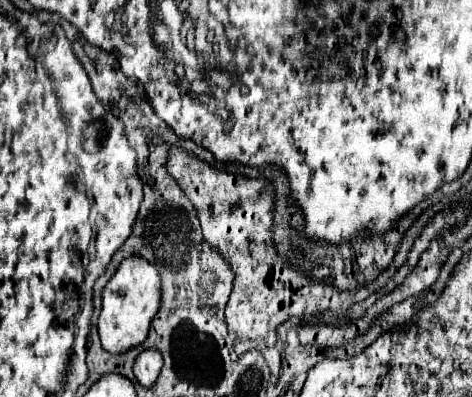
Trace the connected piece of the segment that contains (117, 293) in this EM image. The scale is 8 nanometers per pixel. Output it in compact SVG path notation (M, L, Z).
M130 256L122 260L116 274L110 278L110 282L104 288L102 294L102 312L98 318L98 332L104 350L118 354L128 352L130 348L140 346L150 330L150 324L154 316L160 310L160 274L154 264L146 262L140 256Z

